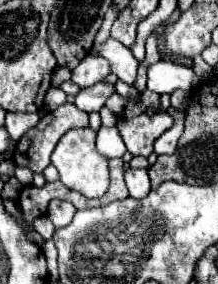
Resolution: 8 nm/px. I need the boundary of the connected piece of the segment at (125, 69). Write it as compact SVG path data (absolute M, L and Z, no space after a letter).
M107 39L101 47L101 57L105 57L109 61L109 67L111 67L111 73L125 81L125 83L133 83L135 81L135 73L137 73L137 59L133 57L131 49L121 45L119 41L115 39Z

